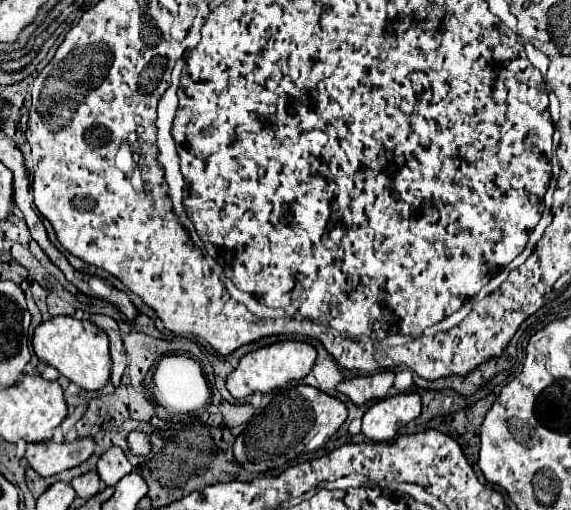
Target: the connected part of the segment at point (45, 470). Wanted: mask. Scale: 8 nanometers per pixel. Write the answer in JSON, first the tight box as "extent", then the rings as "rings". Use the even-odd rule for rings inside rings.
{"extent":[24,439,94,477],"rings":[[[76,439],[72,443],[28,443],[24,459],[42,477],[52,477],[60,471],[84,463],[94,451],[92,439]]]}

